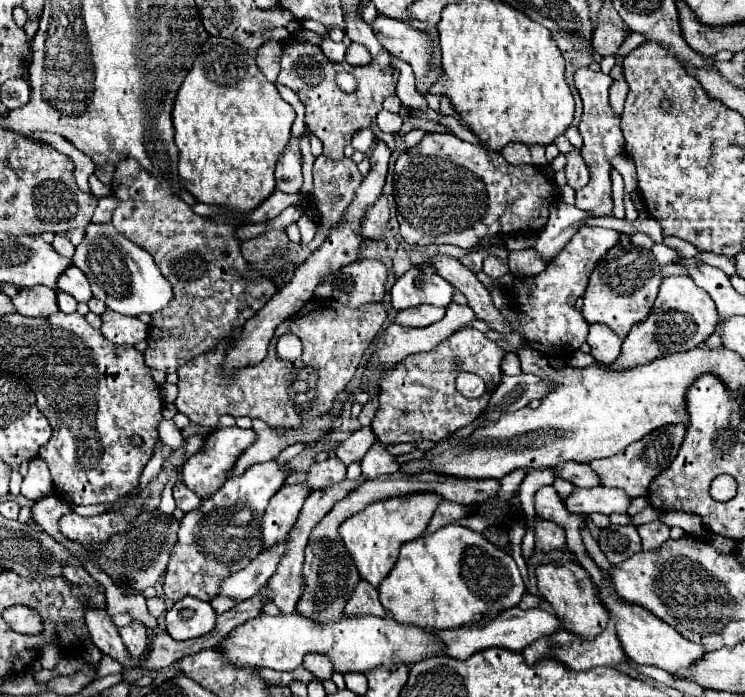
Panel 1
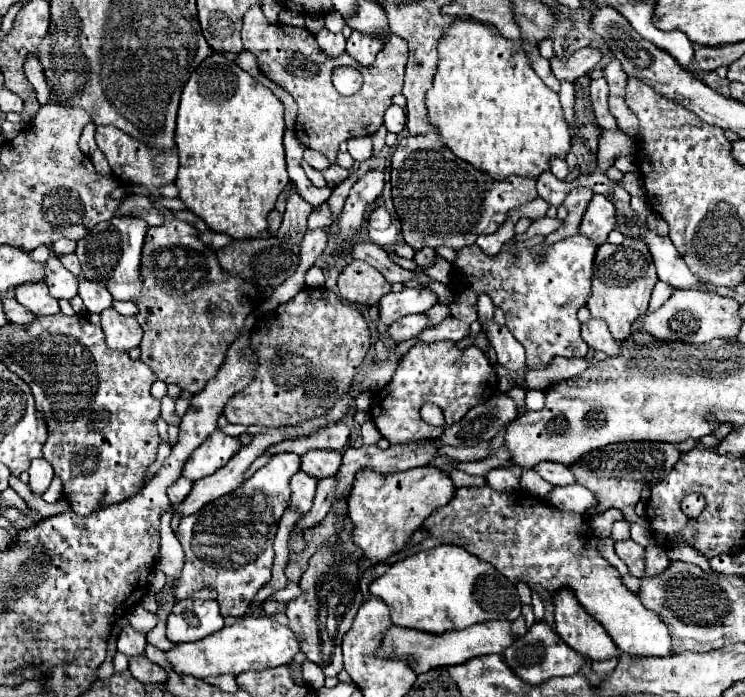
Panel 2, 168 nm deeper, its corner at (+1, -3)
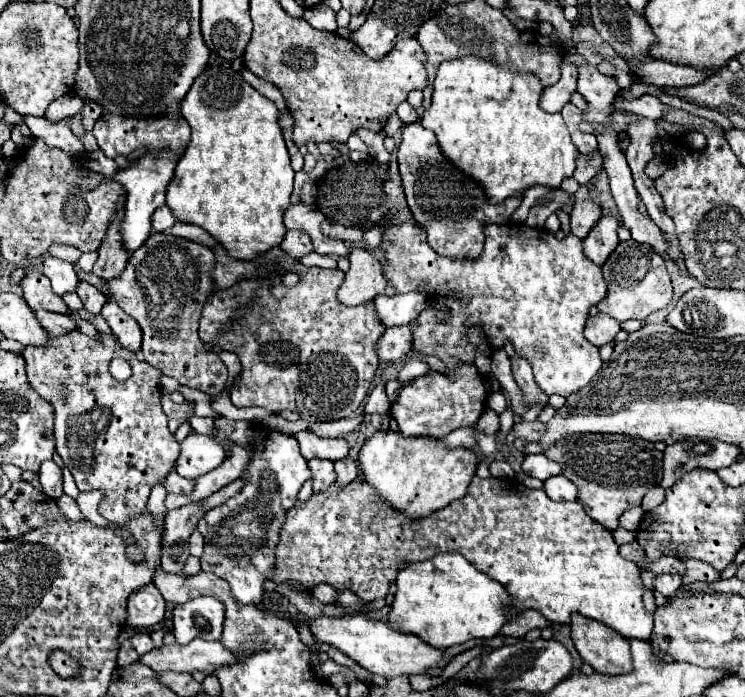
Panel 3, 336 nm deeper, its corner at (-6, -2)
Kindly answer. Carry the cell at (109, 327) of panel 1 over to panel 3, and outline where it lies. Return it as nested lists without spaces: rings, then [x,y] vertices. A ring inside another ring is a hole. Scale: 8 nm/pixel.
[[[107,301],[101,309],[101,315],[109,323],[113,335],[121,341],[121,345],[125,349],[129,349],[129,351],[141,349],[141,327],[137,325],[135,319],[127,317],[117,303]]]

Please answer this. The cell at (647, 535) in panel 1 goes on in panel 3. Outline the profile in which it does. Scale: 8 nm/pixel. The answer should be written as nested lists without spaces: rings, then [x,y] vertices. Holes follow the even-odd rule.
[[[657,575],[655,589],[665,597],[671,597],[681,587],[681,575]]]

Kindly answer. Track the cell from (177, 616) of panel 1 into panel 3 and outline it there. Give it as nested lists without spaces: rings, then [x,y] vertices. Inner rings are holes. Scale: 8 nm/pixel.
[[[197,597],[173,609],[173,635],[185,645],[193,639],[219,641],[225,621],[225,605],[213,597]]]

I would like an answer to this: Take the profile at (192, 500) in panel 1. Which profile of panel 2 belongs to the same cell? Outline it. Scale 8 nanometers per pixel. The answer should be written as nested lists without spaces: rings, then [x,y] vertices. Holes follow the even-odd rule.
[[[178,478],[170,488],[168,488],[168,498],[172,504],[182,504],[188,496],[188,492],[192,490],[192,480],[186,478]]]

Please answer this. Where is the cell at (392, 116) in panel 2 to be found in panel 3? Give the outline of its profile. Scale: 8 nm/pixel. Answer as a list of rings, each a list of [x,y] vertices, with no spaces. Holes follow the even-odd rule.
[[[403,101],[403,103],[397,107],[397,113],[399,113],[399,117],[401,117],[401,121],[403,121],[405,125],[415,123],[415,121],[419,119],[419,113],[417,113],[407,101]]]

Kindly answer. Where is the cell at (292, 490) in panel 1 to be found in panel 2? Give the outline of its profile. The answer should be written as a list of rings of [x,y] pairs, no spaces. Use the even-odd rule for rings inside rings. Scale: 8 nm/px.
[[[300,470],[292,476],[290,488],[292,488],[292,496],[288,500],[288,506],[306,514],[308,508],[312,508],[312,500],[316,494],[316,480]]]

